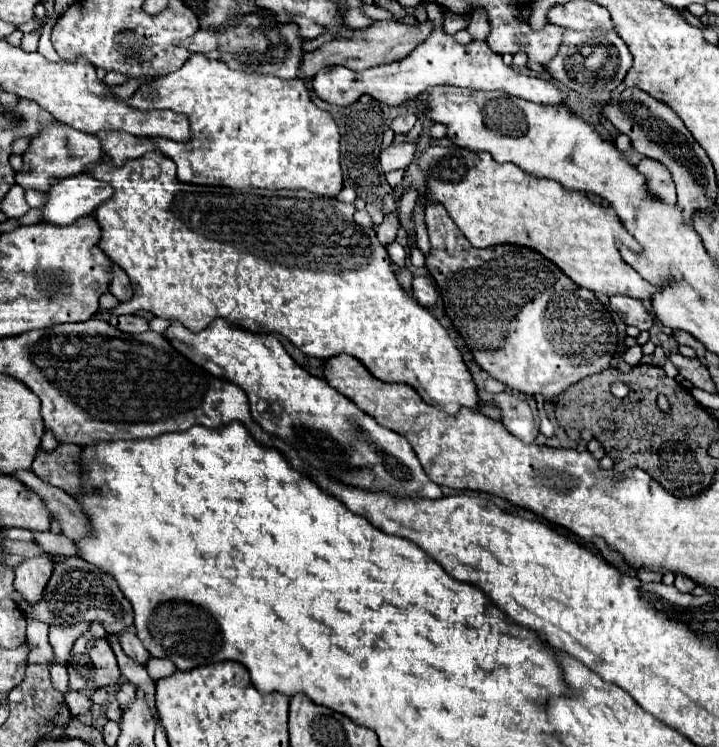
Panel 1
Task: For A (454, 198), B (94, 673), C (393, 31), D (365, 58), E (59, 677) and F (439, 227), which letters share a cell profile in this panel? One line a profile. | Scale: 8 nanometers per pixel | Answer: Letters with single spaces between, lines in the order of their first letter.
A
B
C D
E
F

